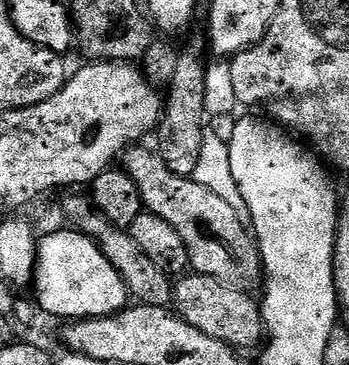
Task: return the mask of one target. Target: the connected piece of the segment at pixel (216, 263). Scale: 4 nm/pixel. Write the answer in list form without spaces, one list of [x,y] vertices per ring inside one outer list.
[[[144,145],[129,147],[122,156],[122,167],[134,177],[147,214],[162,217],[162,221],[174,225],[186,245],[188,261],[195,274],[214,277],[214,281],[247,292],[261,282],[260,248],[256,246],[253,232],[238,219],[229,202],[222,201],[217,193],[196,183],[192,177],[170,173],[159,154],[155,150],[147,151]]]

